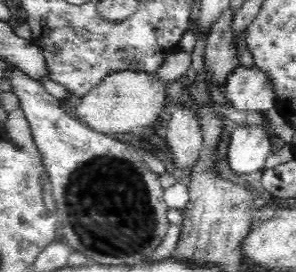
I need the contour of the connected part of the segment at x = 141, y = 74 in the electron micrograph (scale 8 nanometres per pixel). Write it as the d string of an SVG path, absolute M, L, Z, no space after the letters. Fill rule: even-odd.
M139 69L135 71L117 71L106 76L95 88L92 88L70 107L75 117L85 123L89 128L105 134L125 133L130 131L145 131L149 126L156 126L159 115L165 111L167 106L167 86L169 81L161 81L155 72L145 72Z

